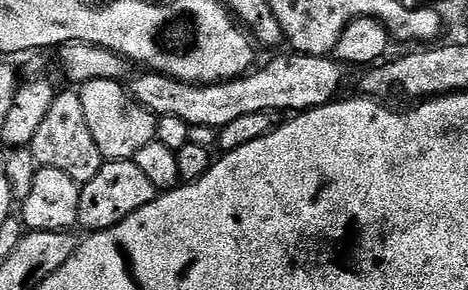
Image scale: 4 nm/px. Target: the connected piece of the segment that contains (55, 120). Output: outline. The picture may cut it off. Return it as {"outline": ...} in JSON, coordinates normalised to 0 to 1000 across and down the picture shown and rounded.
{"outline":[[[165,307],[147,310],[156,314],[132,310],[122,324],[109,376],[100,376],[100,403],[92,403],[81,452],[75,455],[66,517],[81,576],[126,583],[132,597],[143,597],[143,610],[152,610],[165,631],[175,634],[194,624],[194,610],[203,610],[203,597],[212,597],[220,552],[212,528],[212,500],[203,500],[203,472],[194,472],[194,445],[186,434],[186,400],[177,393],[173,317]]]}

